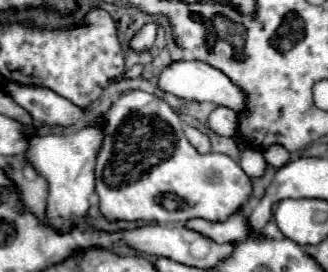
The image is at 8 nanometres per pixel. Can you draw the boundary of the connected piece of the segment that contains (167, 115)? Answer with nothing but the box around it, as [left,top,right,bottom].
[95,90,253,222]

